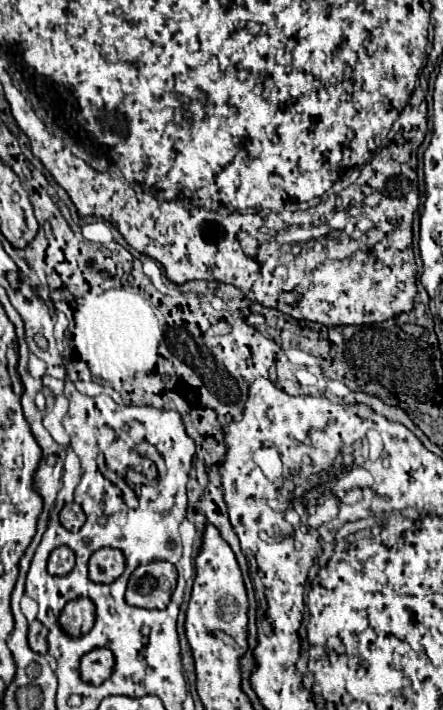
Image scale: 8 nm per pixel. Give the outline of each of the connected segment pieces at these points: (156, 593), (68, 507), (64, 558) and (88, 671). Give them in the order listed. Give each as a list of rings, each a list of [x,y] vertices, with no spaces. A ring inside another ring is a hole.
[[[150,561],[140,565],[126,589],[126,603],[144,609],[166,609],[176,589],[176,567],[168,561]]]
[[[66,503],[64,509],[60,511],[60,523],[68,531],[78,531],[86,521],[86,515],[78,503]]]
[[[66,545],[54,549],[50,553],[50,559],[48,559],[48,573],[50,575],[68,575],[74,567],[76,559],[74,559],[74,551]]]
[[[106,647],[94,649],[82,657],[82,663],[80,663],[82,679],[92,685],[104,683],[112,675],[112,671],[114,671],[114,655]]]

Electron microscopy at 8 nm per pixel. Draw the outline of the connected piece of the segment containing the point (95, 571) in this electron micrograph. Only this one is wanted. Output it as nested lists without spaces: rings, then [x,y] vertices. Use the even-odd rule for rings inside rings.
[[[98,549],[88,563],[90,579],[96,583],[112,583],[124,573],[124,555],[120,549]]]

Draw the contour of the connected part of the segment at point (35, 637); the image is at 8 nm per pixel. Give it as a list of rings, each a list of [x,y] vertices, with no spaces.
[[[32,621],[30,623],[28,643],[30,643],[30,649],[32,651],[36,651],[40,655],[46,655],[48,653],[48,629],[40,621]]]

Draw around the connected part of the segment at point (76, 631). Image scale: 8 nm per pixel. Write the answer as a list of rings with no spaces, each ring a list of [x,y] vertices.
[[[78,597],[64,607],[64,611],[60,615],[60,625],[66,633],[78,637],[92,629],[94,619],[96,619],[96,609],[94,609],[92,599]]]

